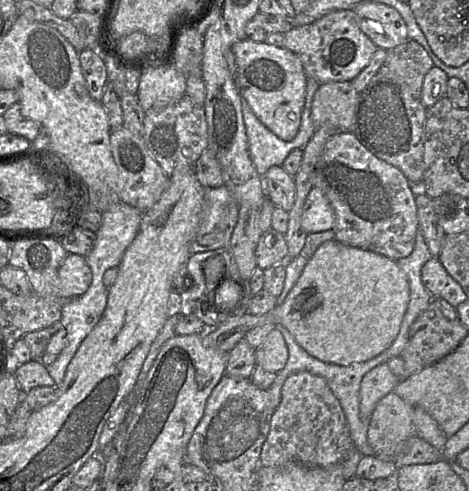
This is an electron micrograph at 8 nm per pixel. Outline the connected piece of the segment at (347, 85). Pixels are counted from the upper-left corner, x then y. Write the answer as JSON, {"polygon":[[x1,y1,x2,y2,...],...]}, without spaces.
{"polygon":[[351,81,320,85,311,104,311,120,316,128,332,127,348,131,354,122,356,91]]}

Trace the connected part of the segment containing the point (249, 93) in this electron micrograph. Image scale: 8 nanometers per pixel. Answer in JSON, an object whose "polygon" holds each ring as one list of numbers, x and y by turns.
{"polygon":[[241,40,232,47,235,57,233,80,243,101,258,120,276,136,291,141,299,131,308,78,298,56,284,47]]}

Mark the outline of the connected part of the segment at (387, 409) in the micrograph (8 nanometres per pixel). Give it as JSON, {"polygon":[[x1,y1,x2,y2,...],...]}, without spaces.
{"polygon":[[391,392,378,401,368,427,368,444,373,455,393,463,397,469,409,464,430,464,442,460,442,451,421,439,413,421,415,407]]}

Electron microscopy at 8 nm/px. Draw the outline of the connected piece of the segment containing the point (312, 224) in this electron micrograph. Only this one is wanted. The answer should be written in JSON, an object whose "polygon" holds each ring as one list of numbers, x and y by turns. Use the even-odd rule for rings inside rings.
{"polygon":[[313,187,304,204,301,216,302,228,308,234,332,230,334,220,335,216,329,200,320,188]]}

